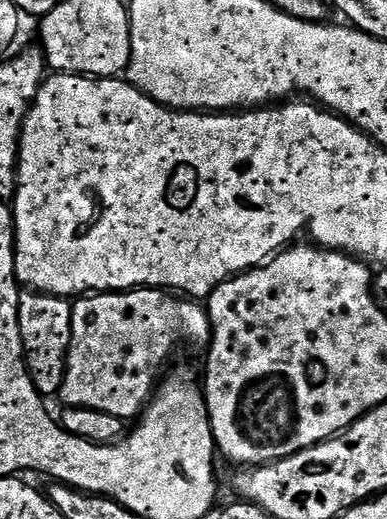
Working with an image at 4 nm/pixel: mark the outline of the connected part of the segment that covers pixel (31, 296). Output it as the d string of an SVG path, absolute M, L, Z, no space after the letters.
M21 291L19 329L25 350L25 367L35 389L43 397L56 396L65 380L65 366L71 345L73 303L60 295L42 295L40 291Z

